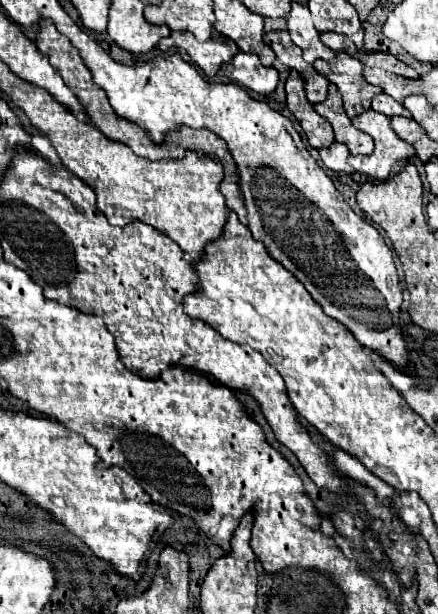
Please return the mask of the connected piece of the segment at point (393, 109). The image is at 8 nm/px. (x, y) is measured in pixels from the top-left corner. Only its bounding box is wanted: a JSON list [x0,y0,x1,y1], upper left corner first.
[372,93,408,117]

